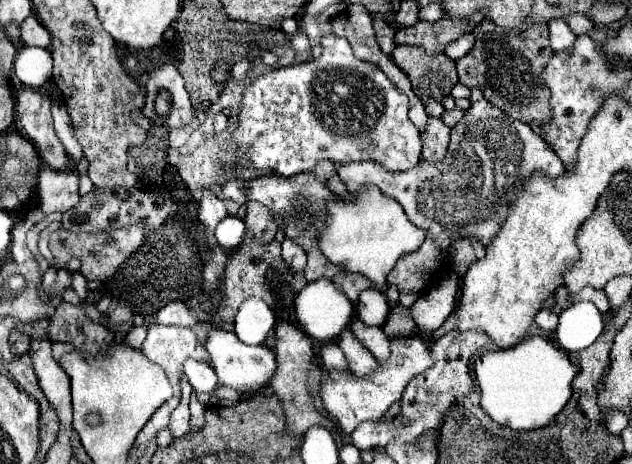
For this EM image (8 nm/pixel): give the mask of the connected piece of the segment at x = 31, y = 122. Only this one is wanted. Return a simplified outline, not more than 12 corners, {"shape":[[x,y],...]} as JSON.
{"shape":[[26,88],[16,112],[42,160],[64,170],[68,154],[54,132],[50,100]]}

